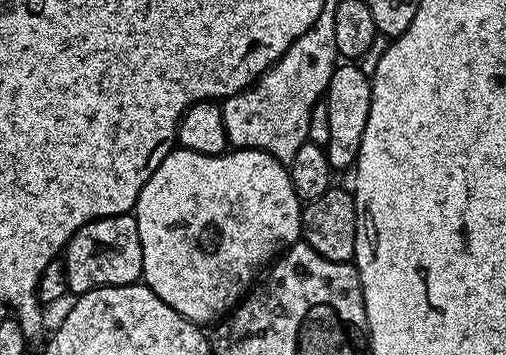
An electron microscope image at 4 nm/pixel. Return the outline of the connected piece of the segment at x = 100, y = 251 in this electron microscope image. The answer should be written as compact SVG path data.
M124 213L84 225L63 250L69 292L89 293L108 285L135 285L143 277L143 243L139 243L136 216Z

